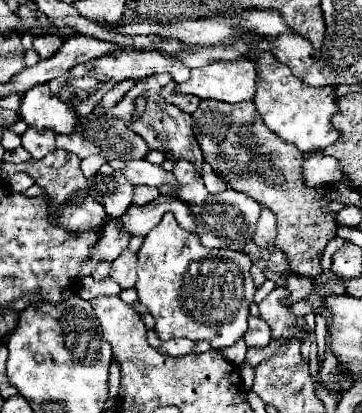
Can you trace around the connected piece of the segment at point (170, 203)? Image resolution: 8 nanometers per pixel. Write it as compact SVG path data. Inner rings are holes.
M160 195L156 201L150 201L150 205L146 207L138 207L138 205L130 205L130 209L116 219L116 223L120 225L122 233L128 235L148 235L162 219L164 213L174 213L176 221L186 229L186 231L194 231L194 219L188 213L188 203L176 199L176 197L168 197L168 195Z

